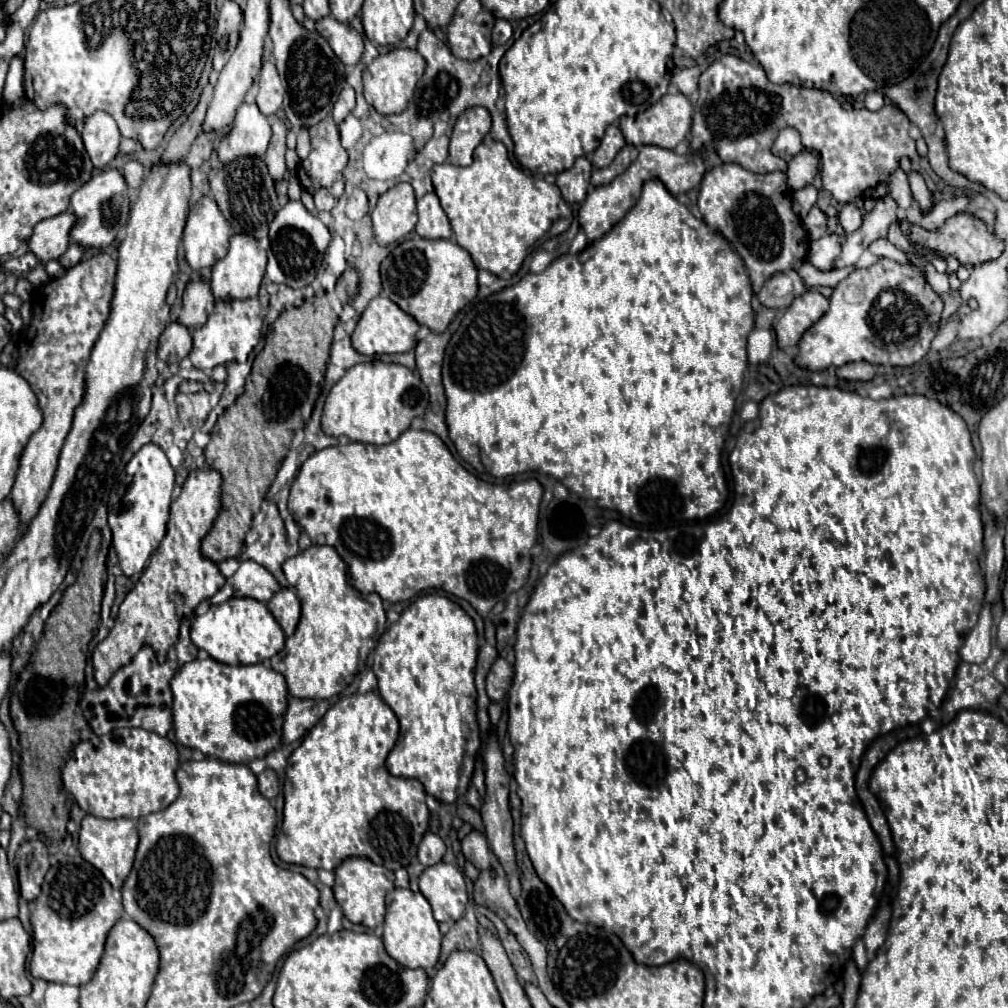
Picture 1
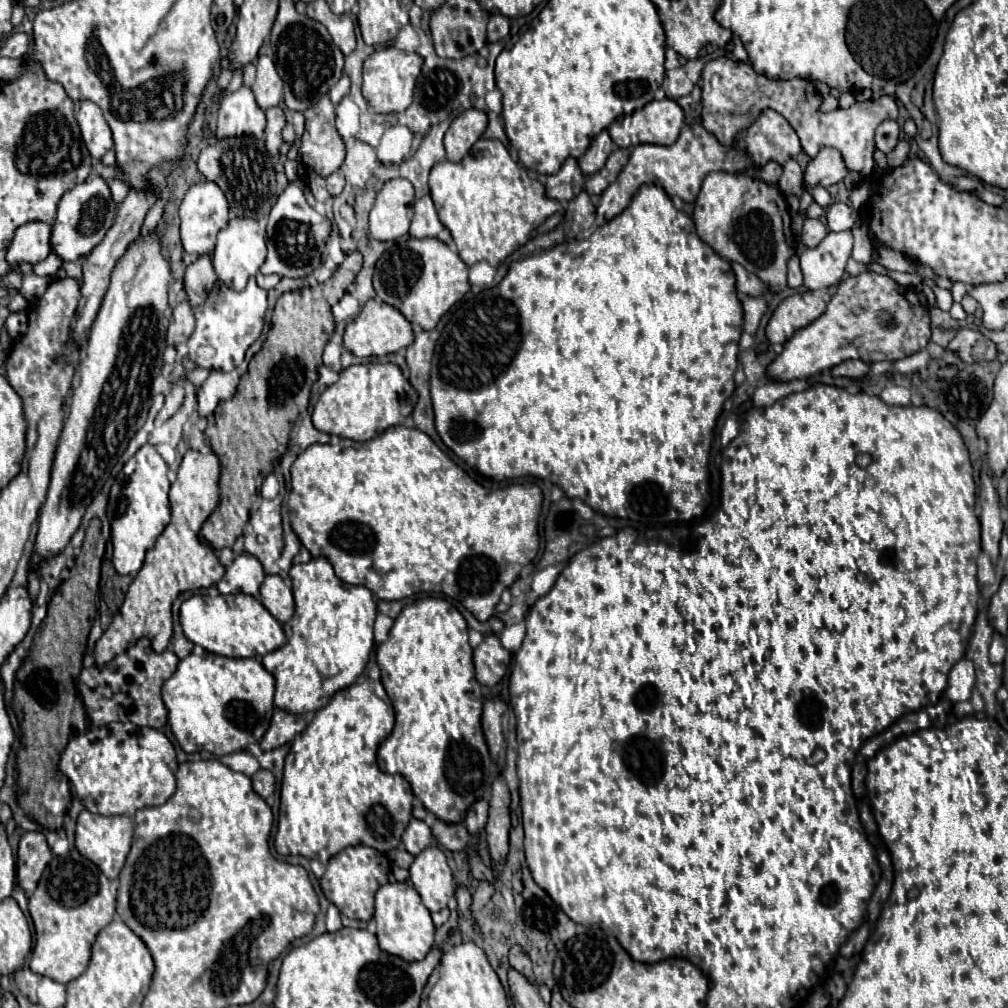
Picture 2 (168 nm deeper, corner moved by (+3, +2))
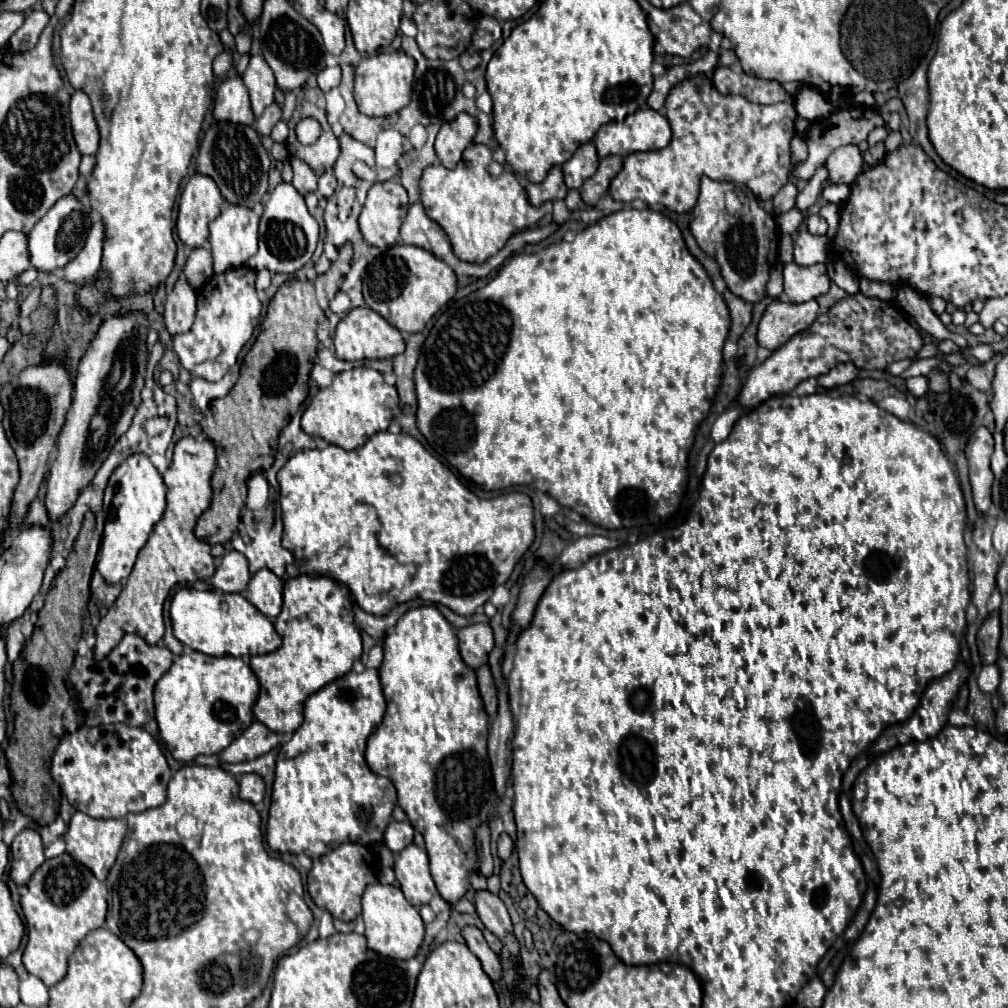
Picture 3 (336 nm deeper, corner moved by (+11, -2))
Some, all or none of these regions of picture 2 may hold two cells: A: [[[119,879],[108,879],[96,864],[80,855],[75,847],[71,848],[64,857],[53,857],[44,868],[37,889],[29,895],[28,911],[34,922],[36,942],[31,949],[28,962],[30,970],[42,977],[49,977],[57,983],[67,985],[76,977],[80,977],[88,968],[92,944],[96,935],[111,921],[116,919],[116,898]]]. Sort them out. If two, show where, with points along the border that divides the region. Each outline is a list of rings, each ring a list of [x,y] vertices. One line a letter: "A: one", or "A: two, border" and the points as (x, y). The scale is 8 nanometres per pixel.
A: one

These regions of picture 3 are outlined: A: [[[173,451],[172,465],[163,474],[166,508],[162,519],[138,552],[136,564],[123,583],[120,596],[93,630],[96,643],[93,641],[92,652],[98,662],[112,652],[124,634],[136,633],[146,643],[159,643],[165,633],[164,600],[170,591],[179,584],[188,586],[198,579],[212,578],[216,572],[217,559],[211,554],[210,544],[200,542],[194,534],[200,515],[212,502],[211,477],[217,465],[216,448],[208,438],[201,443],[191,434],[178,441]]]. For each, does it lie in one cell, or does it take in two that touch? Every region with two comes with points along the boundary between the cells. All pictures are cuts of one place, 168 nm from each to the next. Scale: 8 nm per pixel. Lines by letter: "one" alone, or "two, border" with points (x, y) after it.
A: one

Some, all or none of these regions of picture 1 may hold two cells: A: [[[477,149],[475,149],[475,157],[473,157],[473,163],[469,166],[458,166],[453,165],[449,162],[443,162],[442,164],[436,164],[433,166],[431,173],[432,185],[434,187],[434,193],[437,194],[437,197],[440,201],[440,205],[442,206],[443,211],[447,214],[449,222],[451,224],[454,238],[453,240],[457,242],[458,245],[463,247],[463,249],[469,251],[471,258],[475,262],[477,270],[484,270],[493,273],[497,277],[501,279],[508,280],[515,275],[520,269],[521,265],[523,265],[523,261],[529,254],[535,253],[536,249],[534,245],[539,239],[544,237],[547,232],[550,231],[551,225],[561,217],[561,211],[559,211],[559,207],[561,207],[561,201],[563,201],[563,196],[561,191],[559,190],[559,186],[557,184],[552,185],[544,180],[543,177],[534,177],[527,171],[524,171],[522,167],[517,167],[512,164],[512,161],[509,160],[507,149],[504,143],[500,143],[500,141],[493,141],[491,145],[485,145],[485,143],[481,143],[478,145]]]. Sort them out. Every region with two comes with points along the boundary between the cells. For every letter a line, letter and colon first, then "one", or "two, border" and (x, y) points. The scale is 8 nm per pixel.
A: one

